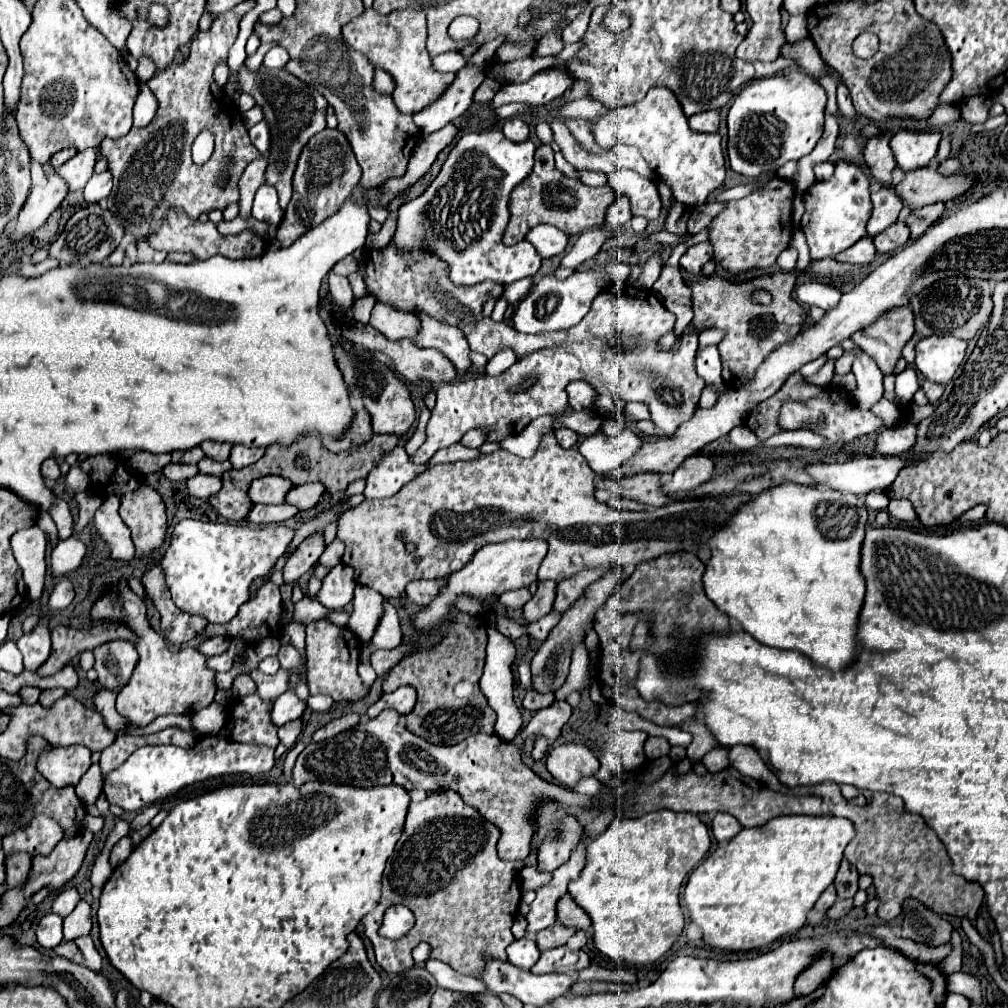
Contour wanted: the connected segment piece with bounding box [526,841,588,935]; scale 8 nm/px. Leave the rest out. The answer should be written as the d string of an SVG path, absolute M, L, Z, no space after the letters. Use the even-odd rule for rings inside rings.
M582 841L574 851L568 863L558 867L552 873L552 881L536 891L536 899L530 905L530 913L526 915L528 919L528 935L536 935L538 931L550 927L556 923L556 905L560 897L568 891L568 883L578 879L580 871L584 869L586 861L586 847L588 843Z

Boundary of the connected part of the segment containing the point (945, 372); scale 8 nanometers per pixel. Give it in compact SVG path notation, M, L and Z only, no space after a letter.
M924 337L916 345L916 369L932 383L946 385L966 355L966 341L948 337Z

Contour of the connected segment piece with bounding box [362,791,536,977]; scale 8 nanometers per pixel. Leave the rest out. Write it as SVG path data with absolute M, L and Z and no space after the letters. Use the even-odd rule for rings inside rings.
M440 791L440 793L432 793L428 795L424 801L418 801L418 803L410 803L410 809L408 809L408 817L406 817L406 825L404 825L404 831L402 831L402 837L398 839L396 843L396 849L392 853L392 857L388 859L386 863L386 869L384 869L384 877L382 877L382 899L380 903L362 919L362 925L364 925L364 935L372 941L374 945L374 953L376 953L376 959L378 959L378 965L388 971L388 973L402 973L402 971L408 971L412 969L414 965L414 959L412 959L412 949L420 943L420 941L426 941L432 945L432 953L430 957L432 959L440 959L448 965L452 965L458 973L462 975L470 975L470 977L480 977L484 973L484 953L488 953L490 957L494 959L502 959L502 961L508 961L508 955L506 955L506 947L514 941L514 935L512 935L512 923L514 923L514 915L518 911L518 903L520 903L520 885L518 885L518 871L526 865L534 865L536 863L536 853L532 851L530 857L524 861L524 863L508 863L508 861L502 861L498 855L496 855L496 841L500 837L500 831L488 823L474 807L466 805L462 801L462 797L456 793L456 791ZM396 903L402 903L406 907L410 907L416 915L416 925L414 929L404 937L404 939L398 939L398 941L384 941L380 935L378 935L378 927L380 927L380 921L382 921L382 915L384 911L390 907L390 905L396 905Z

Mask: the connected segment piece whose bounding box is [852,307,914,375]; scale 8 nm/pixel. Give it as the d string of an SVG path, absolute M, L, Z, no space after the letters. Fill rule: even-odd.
M900 307L880 317L876 323L852 335L852 341L866 351L884 375L894 375L896 361L904 345L914 335L914 313L910 307Z

